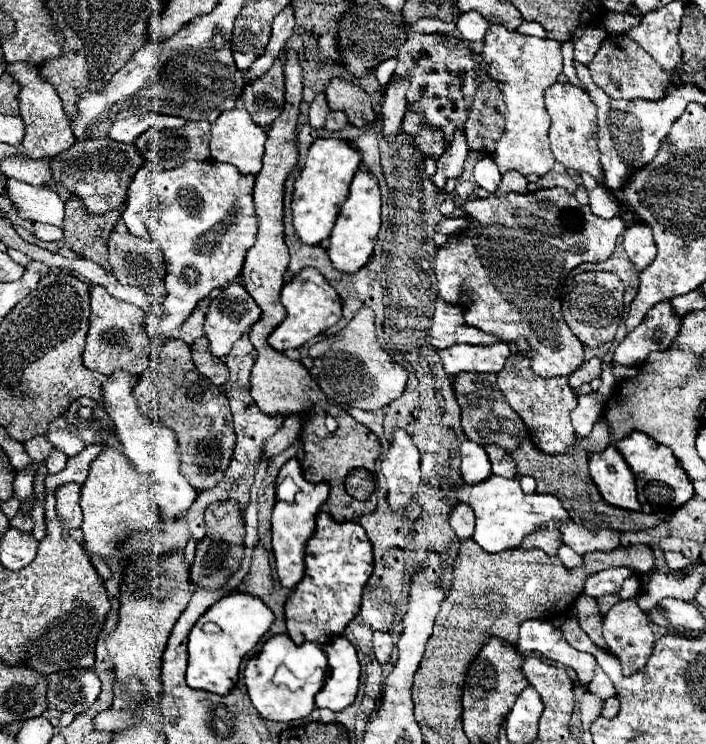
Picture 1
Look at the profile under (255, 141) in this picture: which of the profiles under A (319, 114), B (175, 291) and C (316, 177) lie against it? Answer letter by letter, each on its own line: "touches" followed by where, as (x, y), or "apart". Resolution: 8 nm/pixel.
A: apart
B: touches (233, 166)
C: apart

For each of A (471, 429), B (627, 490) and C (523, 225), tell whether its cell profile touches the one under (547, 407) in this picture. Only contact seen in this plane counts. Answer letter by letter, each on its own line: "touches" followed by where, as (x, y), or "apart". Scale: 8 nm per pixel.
A: touches (512, 406)
B: touches (601, 451)
C: touches (535, 372)

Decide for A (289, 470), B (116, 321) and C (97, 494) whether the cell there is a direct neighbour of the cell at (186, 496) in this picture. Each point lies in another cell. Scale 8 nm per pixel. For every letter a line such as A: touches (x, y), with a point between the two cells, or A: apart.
A: apart
B: touches (124, 369)
C: touches (152, 484)

